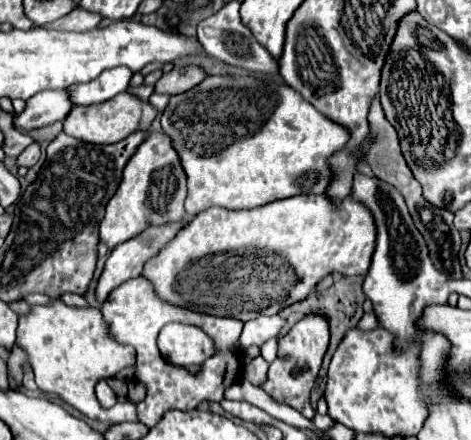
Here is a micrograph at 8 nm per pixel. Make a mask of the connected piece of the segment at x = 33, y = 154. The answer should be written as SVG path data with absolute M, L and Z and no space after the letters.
M32 142L20 156L18 156L18 166L34 166L40 158L40 146Z

